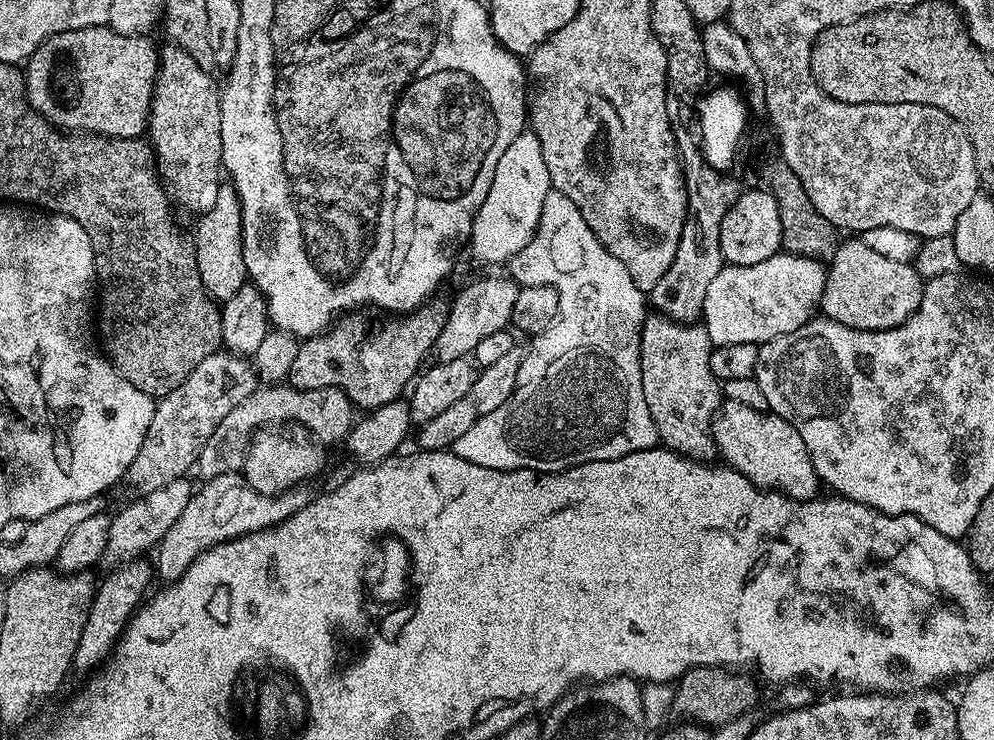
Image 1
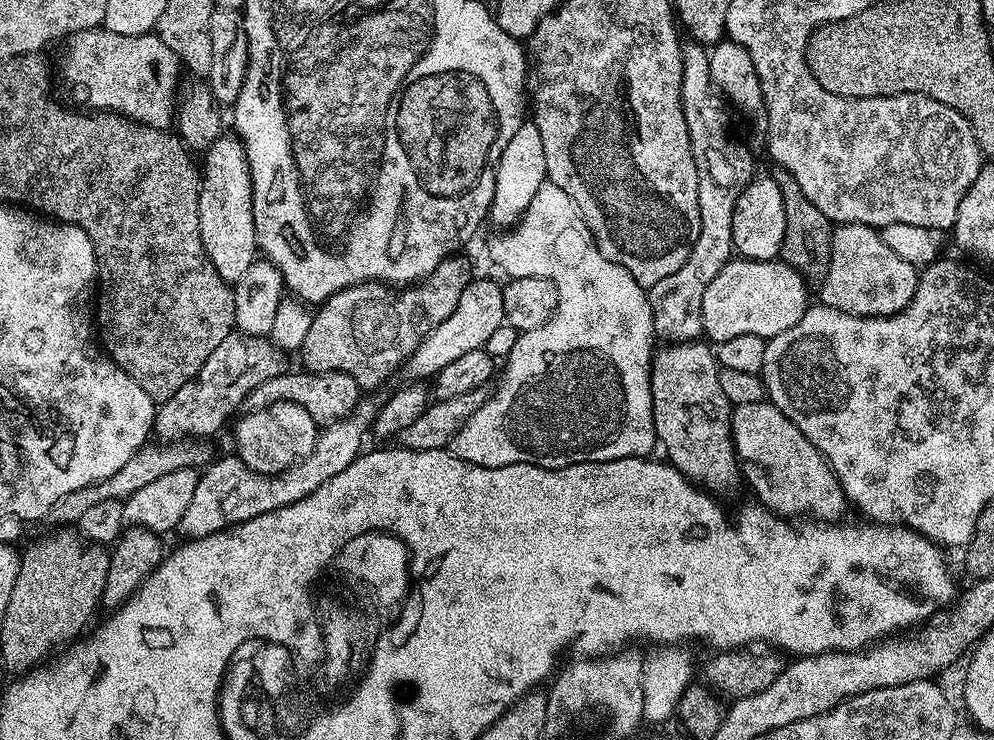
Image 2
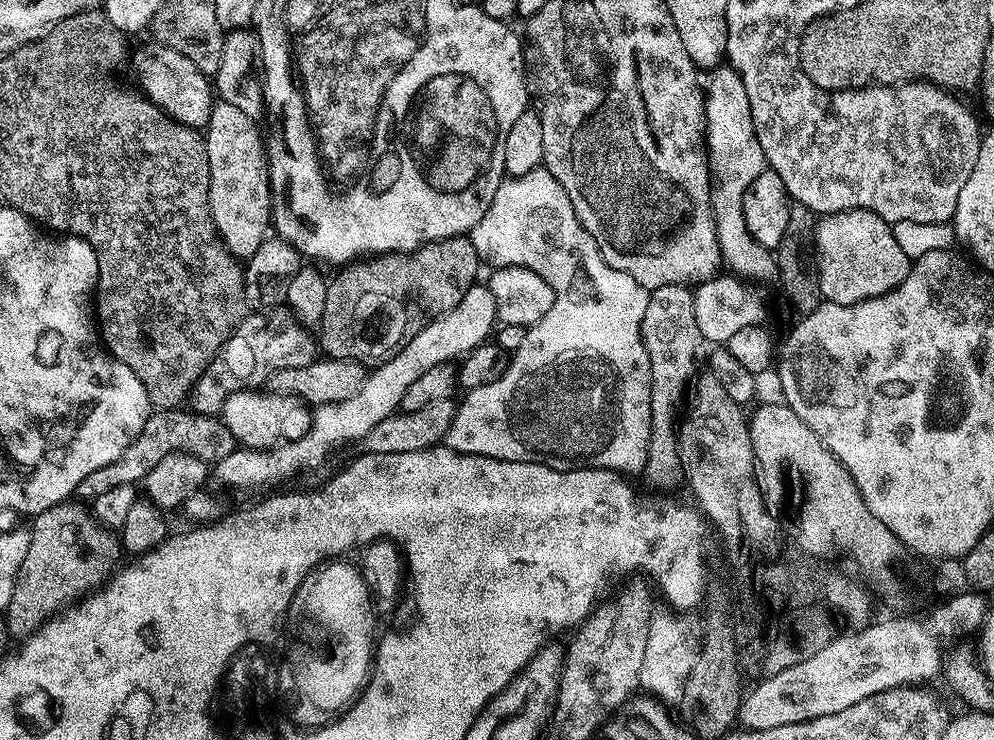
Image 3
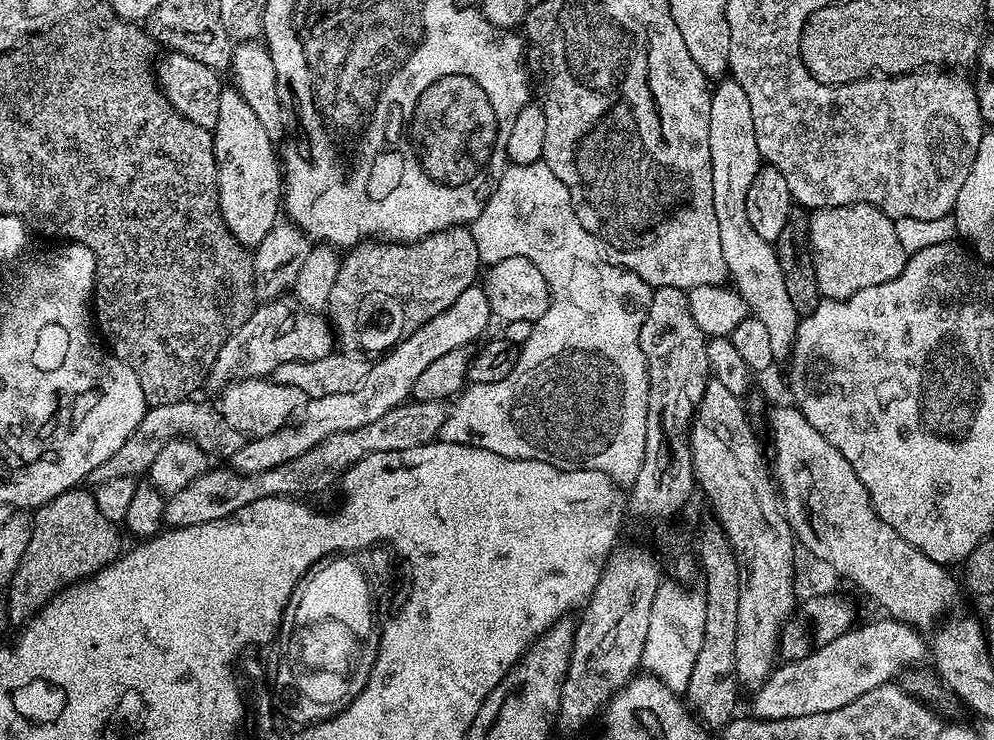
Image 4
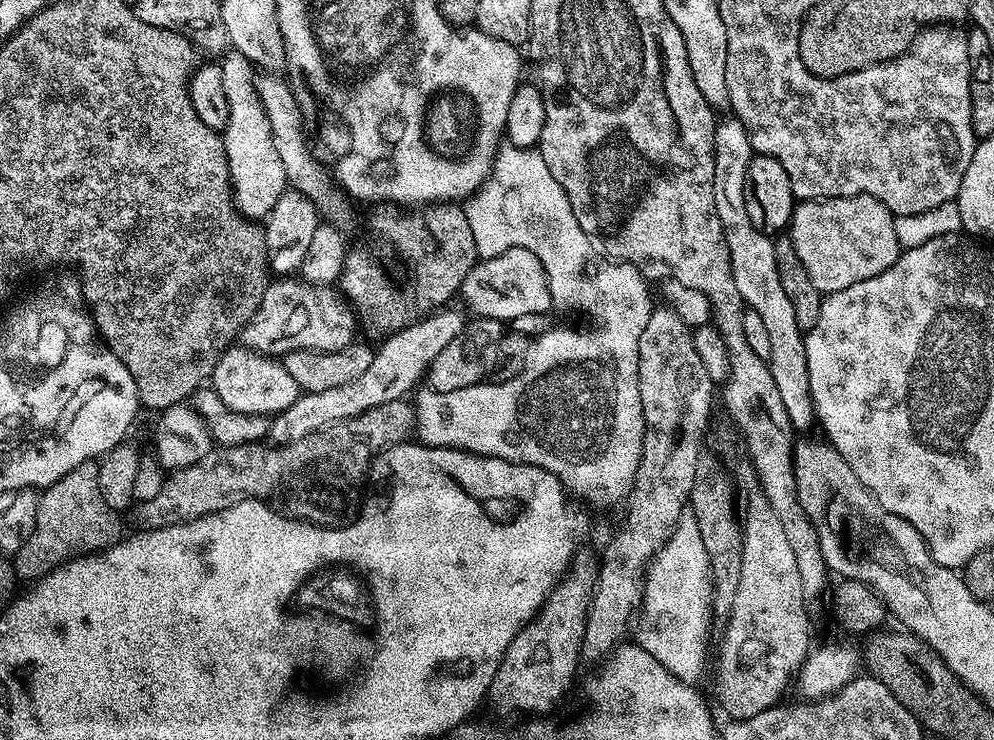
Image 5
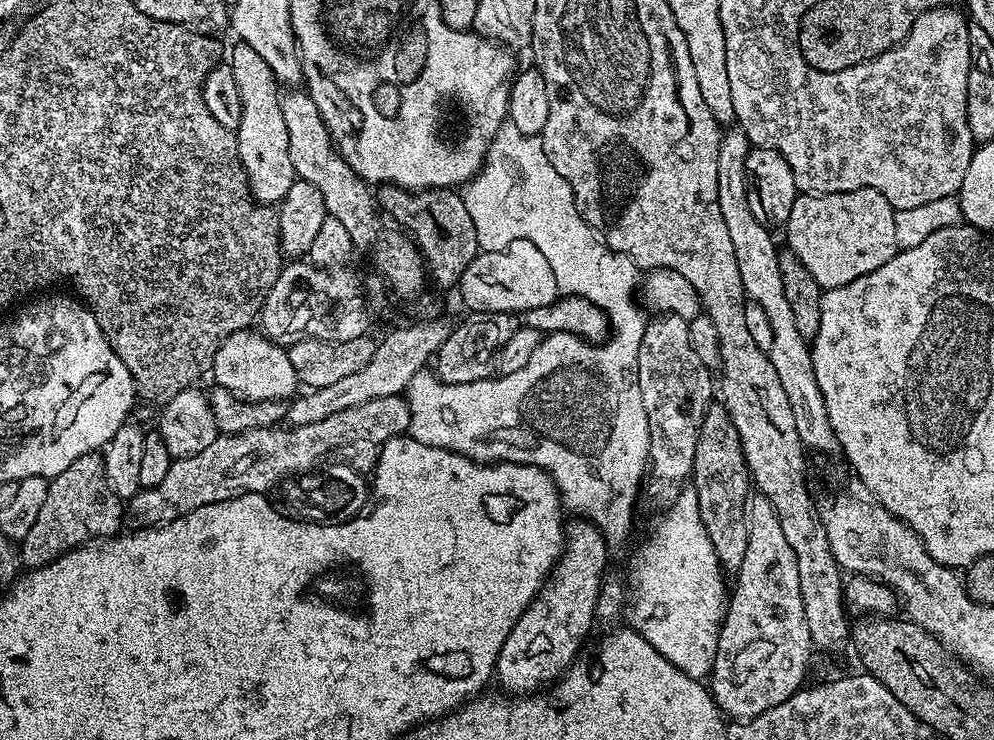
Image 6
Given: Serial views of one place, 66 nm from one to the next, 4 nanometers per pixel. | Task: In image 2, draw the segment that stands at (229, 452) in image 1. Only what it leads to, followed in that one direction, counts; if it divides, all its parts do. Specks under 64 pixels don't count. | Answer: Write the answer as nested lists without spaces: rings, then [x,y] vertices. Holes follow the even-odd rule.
[[[282,370],[274,378],[262,382],[262,386],[254,386],[254,390],[250,390],[250,394],[244,399],[243,407],[248,412],[257,412],[278,402],[294,402],[305,408],[316,419],[317,425],[327,426],[338,420],[345,420],[360,405],[362,389],[358,386],[358,382],[354,382],[354,378],[350,378],[350,374],[288,371]]]

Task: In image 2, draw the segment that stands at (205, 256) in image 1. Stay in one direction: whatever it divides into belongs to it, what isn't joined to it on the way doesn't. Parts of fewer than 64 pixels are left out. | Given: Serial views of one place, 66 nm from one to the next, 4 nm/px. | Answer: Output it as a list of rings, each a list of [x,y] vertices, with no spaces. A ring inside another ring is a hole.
[[[221,134],[213,142],[205,153],[205,160],[202,160],[202,187],[200,190],[200,237],[218,274],[222,279],[234,282],[250,270],[250,266],[258,258],[256,246],[256,231],[254,230],[254,210],[252,209],[252,175],[248,169],[246,150],[239,136],[235,134]]]

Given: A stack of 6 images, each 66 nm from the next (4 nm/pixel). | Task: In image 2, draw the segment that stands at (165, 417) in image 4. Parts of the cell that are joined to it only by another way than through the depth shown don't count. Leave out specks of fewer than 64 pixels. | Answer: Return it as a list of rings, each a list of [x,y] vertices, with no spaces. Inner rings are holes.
[[[204,438],[152,443],[145,443],[144,447],[137,450],[130,458],[130,462],[126,462],[126,466],[122,466],[122,470],[118,470],[118,474],[110,474],[110,478],[99,480],[90,486],[82,486],[78,490],[70,490],[70,494],[66,494],[66,498],[58,498],[58,502],[54,502],[54,506],[50,506],[46,517],[47,523],[60,524],[56,526],[75,525],[82,518],[82,514],[86,514],[86,510],[91,510],[101,502],[125,501],[134,494],[134,490],[142,490],[142,486],[146,486],[146,482],[154,482],[154,478],[162,478],[162,474],[166,474],[170,470],[179,468],[200,470],[211,464],[214,459],[212,448],[208,445],[211,443]]]

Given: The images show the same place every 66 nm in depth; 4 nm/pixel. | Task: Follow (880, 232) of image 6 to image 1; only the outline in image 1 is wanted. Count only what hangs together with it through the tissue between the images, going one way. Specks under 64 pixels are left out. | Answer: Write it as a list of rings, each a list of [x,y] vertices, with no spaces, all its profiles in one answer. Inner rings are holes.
[[[860,238],[845,239],[836,249],[826,271],[828,277],[822,290],[819,311],[827,319],[842,322],[842,326],[850,326],[854,330],[881,332],[896,328],[902,322],[906,322],[906,318],[915,314],[922,302],[925,281],[916,268],[906,262],[894,262],[891,258],[885,258],[883,254],[878,254],[878,250],[870,250],[870,246],[866,246]]]

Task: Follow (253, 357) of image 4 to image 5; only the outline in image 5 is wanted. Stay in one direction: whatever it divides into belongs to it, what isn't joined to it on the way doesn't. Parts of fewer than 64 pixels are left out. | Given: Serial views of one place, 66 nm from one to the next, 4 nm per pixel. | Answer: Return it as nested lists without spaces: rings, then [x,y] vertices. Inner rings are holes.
[[[300,278],[273,279],[254,318],[244,327],[243,347],[261,356],[283,358],[290,352],[337,352],[350,346],[358,336],[358,321],[343,299],[335,300],[328,292]]]

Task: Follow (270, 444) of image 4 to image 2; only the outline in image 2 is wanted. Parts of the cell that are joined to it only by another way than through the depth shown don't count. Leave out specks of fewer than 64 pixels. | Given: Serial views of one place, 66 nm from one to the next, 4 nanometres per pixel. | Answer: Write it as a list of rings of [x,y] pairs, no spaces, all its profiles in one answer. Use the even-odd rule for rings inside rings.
[[[473,279],[472,283],[466,286],[466,290],[462,290],[462,298],[454,314],[450,314],[450,318],[446,318],[442,326],[430,330],[430,334],[426,334],[426,338],[414,350],[414,354],[402,369],[403,375],[408,375],[408,378],[416,382],[425,378],[435,378],[442,366],[454,362],[454,358],[459,358],[470,350],[485,347],[488,339],[497,335],[505,323],[503,292],[503,287],[499,283],[496,285],[492,280]],[[361,399],[360,405],[350,416],[327,425],[317,435],[316,449],[308,457],[291,464],[278,476],[260,476],[250,466],[243,464],[235,454],[224,456],[221,460],[220,457],[213,459],[200,472],[194,498],[190,498],[190,506],[186,506],[186,514],[182,514],[180,519],[179,535],[184,535],[184,538],[209,536],[224,528],[233,528],[236,524],[255,520],[258,514],[266,514],[270,510],[278,510],[306,498],[311,492],[318,490],[322,482],[334,478],[334,474],[342,474],[342,470],[346,470],[346,466],[350,466],[350,462],[354,462],[360,455],[365,447],[364,435],[369,435],[376,420],[377,409],[377,401]]]

